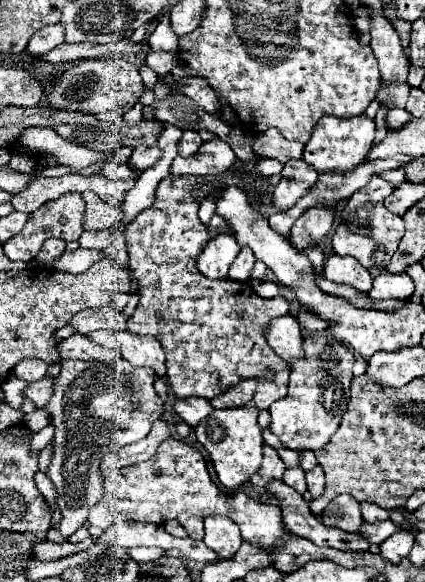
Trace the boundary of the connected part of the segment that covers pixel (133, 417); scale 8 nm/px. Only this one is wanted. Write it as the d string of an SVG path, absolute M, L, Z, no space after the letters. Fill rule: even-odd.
M126 359L108 361L108 363L62 361L60 367L62 371L60 371L60 377L56 379L56 391L52 393L48 407L44 407L44 411L36 409L34 413L25 414L23 419L33 433L46 425L54 425L56 429L52 439L52 459L46 475L50 477L50 481L58 491L56 503L61 513L58 531L62 537L68 539L74 531L78 531L86 523L89 508L102 499L104 479L100 475L100 459L112 451L118 451L128 443L144 439L150 433L152 423L160 419L160 415L164 413L164 407L154 391L154 381L158 379L158 375L152 375L152 371L148 371L146 367L132 367Z

